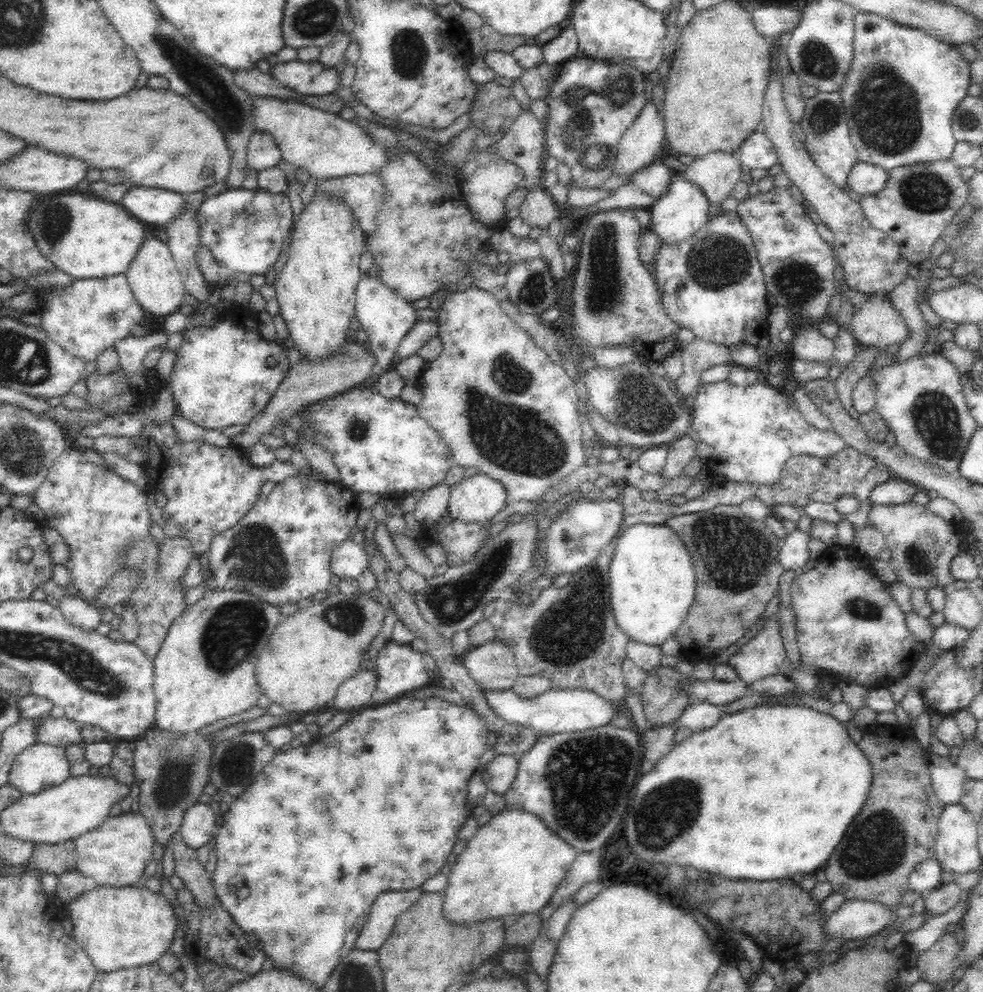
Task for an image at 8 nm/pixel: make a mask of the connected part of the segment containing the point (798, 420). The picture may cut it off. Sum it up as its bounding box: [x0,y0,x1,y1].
[689,379,846,484]

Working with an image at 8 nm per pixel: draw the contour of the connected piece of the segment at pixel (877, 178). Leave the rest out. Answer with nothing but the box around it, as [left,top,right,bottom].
[846,161,888,196]

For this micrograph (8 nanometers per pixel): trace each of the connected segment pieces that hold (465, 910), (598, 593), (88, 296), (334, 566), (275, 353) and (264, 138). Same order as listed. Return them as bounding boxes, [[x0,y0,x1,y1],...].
[[442,809,578,925],[484,539,629,703],[31,273,144,364],[330,538,369,579],[163,314,289,430],[247,131,282,171]]

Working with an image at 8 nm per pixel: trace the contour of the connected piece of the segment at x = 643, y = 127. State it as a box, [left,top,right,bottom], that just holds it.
[614,99,665,175]

